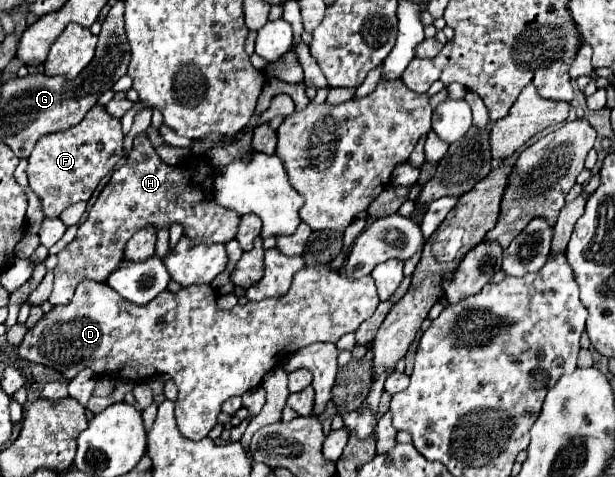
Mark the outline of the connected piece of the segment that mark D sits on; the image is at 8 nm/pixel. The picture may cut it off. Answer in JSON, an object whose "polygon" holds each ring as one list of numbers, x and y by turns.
{"polygon":[[329,265,301,269,293,277,289,293,281,297,263,299,257,303,249,301,245,305,235,305,229,311,217,309,215,301,217,295,211,285,191,285,183,287,177,293,165,289,151,303,139,307,123,299,109,285,83,279,77,285,71,303,53,307,35,323,35,327,27,331,27,335,19,343,19,357,53,367,61,371,65,379,73,379,83,367,91,367,95,373,127,371,127,379,131,381,139,381,141,377,147,379,155,373,167,373,179,389,175,417,181,425,181,433,197,441,207,437,207,433,215,427,223,401,255,389,269,369,275,369,283,363,285,353,289,355,317,341,337,343,341,335,355,331,365,319,369,319,379,305,377,289,371,275,349,279,337,271,331,271]]}

